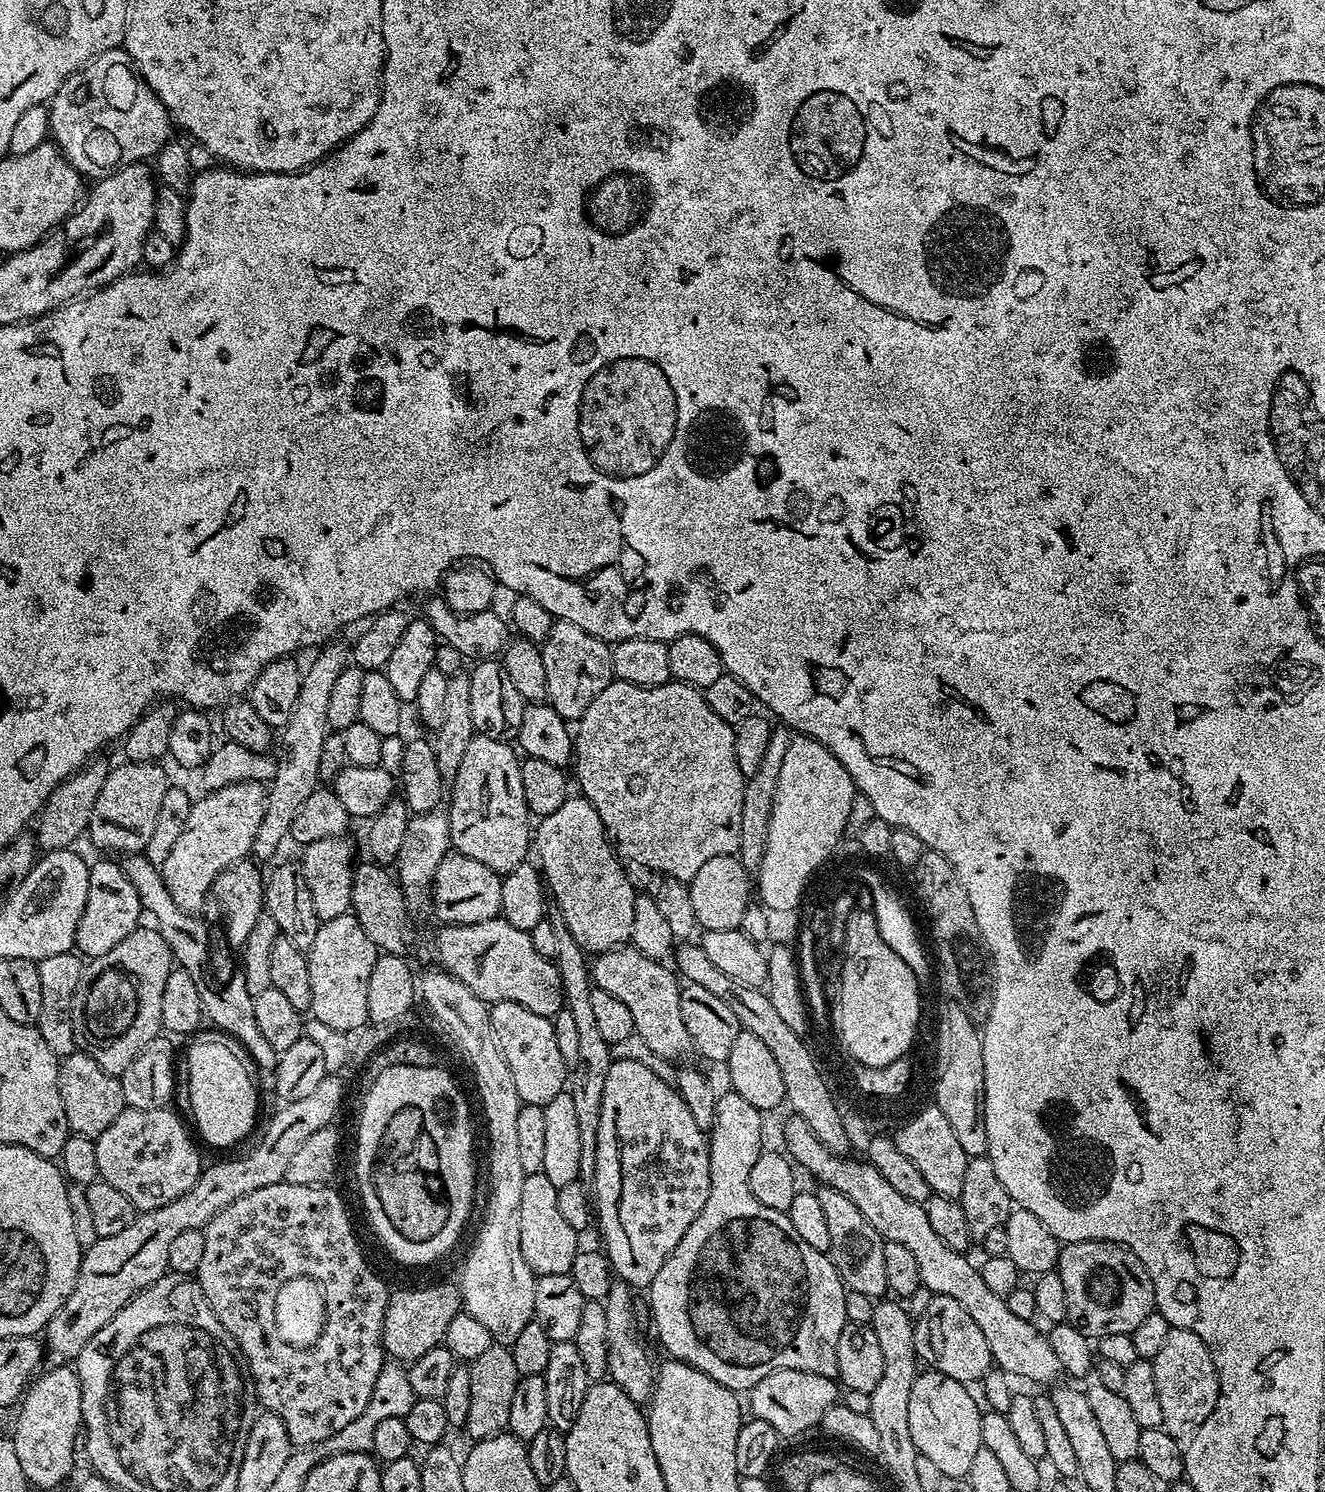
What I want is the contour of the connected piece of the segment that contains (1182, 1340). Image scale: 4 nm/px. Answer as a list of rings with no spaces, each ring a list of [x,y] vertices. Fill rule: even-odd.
[[[1172,1328],[1151,1362],[1154,1366],[1154,1382],[1158,1385],[1158,1402],[1162,1405],[1164,1431],[1178,1442],[1192,1437],[1198,1426],[1210,1418],[1220,1393],[1218,1374],[1206,1342],[1202,1342],[1202,1338],[1190,1330]]]

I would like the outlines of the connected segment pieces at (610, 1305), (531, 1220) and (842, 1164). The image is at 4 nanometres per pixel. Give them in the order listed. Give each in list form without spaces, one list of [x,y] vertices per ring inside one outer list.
[[[613,1279],[610,1294],[606,1294],[603,1306],[606,1310],[606,1326],[609,1327],[610,1358],[608,1359],[608,1376],[611,1383],[617,1384],[638,1405],[644,1406],[651,1401],[652,1392],[656,1388],[657,1365],[652,1365],[652,1356],[636,1329],[636,1312],[632,1309],[633,1289],[626,1281]]]
[[[543,1174],[524,1177],[518,1227],[522,1233],[522,1258],[526,1258],[526,1266],[530,1266],[537,1277],[571,1273],[578,1251],[578,1233],[563,1220],[558,1211],[558,1188]]]
[[[792,1114],[789,1117],[789,1120],[784,1124],[785,1146],[783,1145],[783,1147],[786,1149],[787,1155],[801,1169],[804,1167],[810,1175],[817,1176],[821,1185],[846,1194],[850,1198],[850,1202],[854,1202],[854,1206],[858,1206],[858,1210],[862,1210],[866,1222],[870,1222],[870,1226],[874,1226],[874,1230],[878,1230],[878,1234],[884,1237],[885,1240],[902,1242],[902,1246],[906,1246],[906,1250],[910,1250],[910,1254],[914,1254],[914,1258],[918,1261],[918,1274],[920,1275],[921,1285],[925,1289],[929,1288],[929,1293],[954,1298],[954,1302],[958,1302],[964,1307],[966,1314],[970,1314],[970,1318],[974,1318],[978,1330],[982,1330],[982,1334],[986,1337],[986,1346],[990,1346],[992,1363],[999,1371],[1007,1372],[1009,1377],[1012,1378],[1021,1376],[1024,1380],[1033,1380],[1036,1384],[1049,1383],[1048,1385],[1051,1385],[1056,1382],[1051,1382],[1051,1380],[1061,1379],[1060,1363],[1054,1354],[1054,1350],[1050,1350],[1047,1335],[1043,1331],[1039,1332],[1033,1321],[1016,1317],[1010,1311],[1007,1299],[998,1294],[993,1294],[986,1287],[986,1282],[982,1282],[979,1267],[975,1263],[972,1265],[967,1260],[969,1257],[965,1253],[950,1250],[950,1246],[946,1246],[946,1242],[942,1242],[942,1238],[938,1238],[938,1234],[934,1234],[934,1229],[930,1226],[930,1218],[926,1218],[926,1210],[923,1204],[910,1202],[910,1198],[898,1194],[898,1190],[894,1190],[894,1186],[890,1186],[890,1182],[886,1182],[886,1178],[882,1178],[882,1174],[878,1174],[878,1170],[874,1170],[874,1166],[868,1163],[867,1159],[851,1160],[851,1155],[834,1152],[832,1149],[827,1148],[814,1134],[814,1130],[810,1130],[810,1126],[806,1126],[806,1122],[801,1116]]]

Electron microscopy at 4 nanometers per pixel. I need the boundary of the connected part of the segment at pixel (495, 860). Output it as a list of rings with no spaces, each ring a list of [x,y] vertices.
[[[476,734],[466,746],[458,774],[450,781],[446,811],[452,848],[501,874],[514,870],[530,856],[530,813],[526,794],[522,794],[521,763],[511,743]]]

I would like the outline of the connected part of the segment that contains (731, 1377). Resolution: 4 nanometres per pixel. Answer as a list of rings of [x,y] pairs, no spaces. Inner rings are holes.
[[[728,1090],[724,1096],[721,1095],[716,1102],[716,1113],[714,1122],[708,1137],[708,1153],[710,1154],[710,1194],[706,1198],[706,1206],[702,1206],[702,1214],[690,1222],[690,1230],[682,1234],[682,1242],[674,1246],[670,1258],[662,1262],[662,1270],[658,1270],[658,1278],[647,1289],[648,1304],[652,1307],[652,1320],[656,1323],[656,1336],[660,1339],[662,1347],[668,1351],[667,1355],[674,1360],[682,1360],[697,1368],[702,1374],[714,1378],[722,1386],[726,1386],[731,1392],[737,1394],[747,1393],[766,1374],[770,1374],[779,1368],[789,1368],[790,1370],[806,1370],[810,1374],[822,1374],[823,1376],[838,1377],[838,1337],[841,1336],[846,1318],[846,1298],[848,1292],[844,1286],[844,1279],[838,1274],[838,1270],[833,1266],[831,1259],[825,1253],[814,1250],[814,1246],[807,1244],[798,1230],[794,1230],[794,1225],[790,1223],[787,1212],[770,1210],[770,1206],[762,1206],[758,1198],[754,1198],[754,1190],[750,1190],[750,1169],[754,1162],[758,1162],[764,1144],[764,1120],[759,1108],[750,1106],[746,1098],[742,1098],[738,1093]]]

